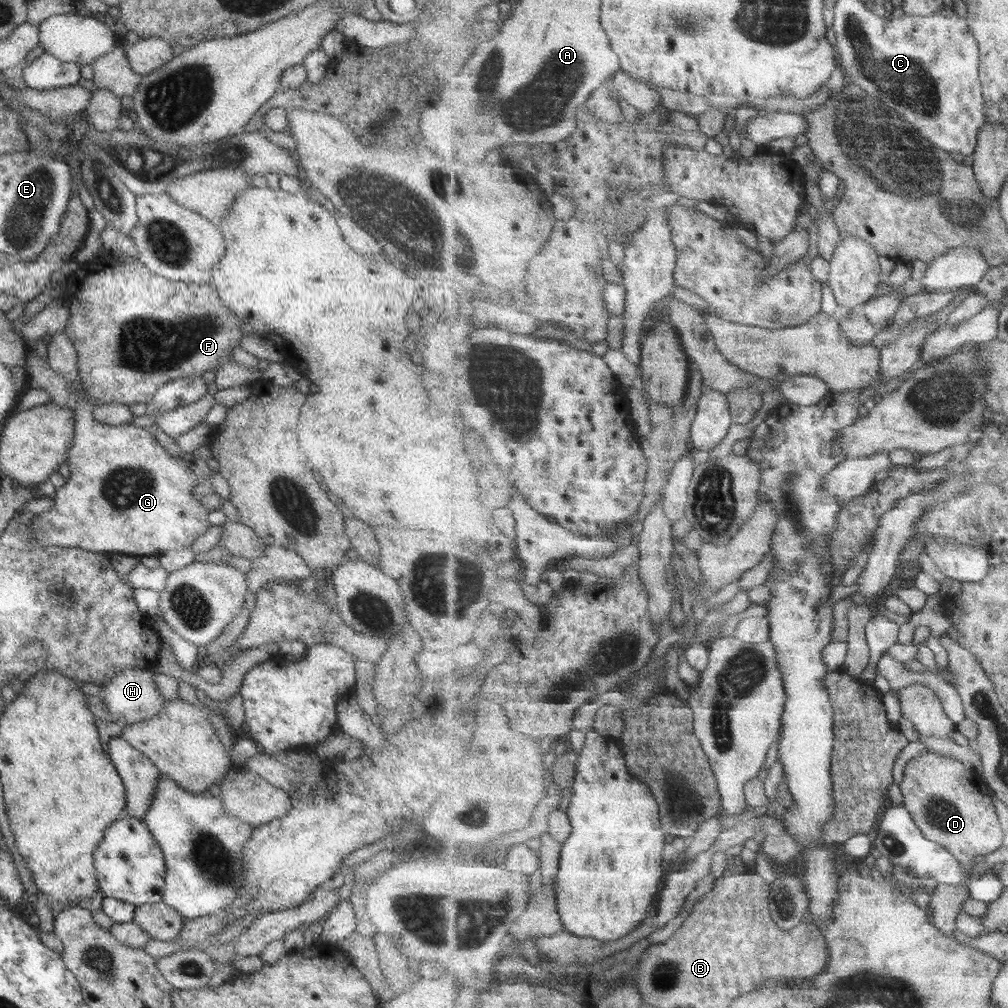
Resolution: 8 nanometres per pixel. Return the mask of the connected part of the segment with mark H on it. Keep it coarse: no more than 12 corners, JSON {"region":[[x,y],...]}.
{"region":[[124,668],[101,686],[110,720],[154,717],[153,669]]}

